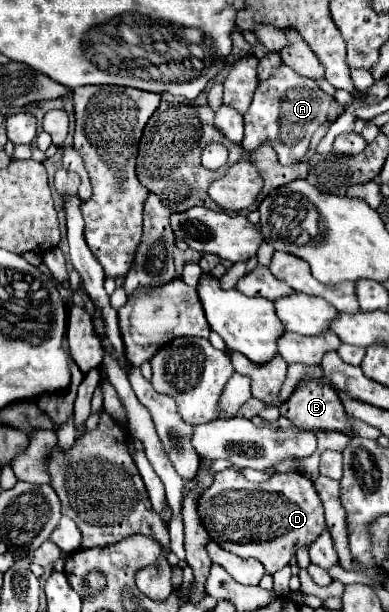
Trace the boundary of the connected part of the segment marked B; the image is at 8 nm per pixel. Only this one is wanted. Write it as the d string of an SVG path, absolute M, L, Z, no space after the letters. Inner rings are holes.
M323 379L301 385L293 397L279 407L279 411L301 429L333 429L353 435L353 425L349 423L337 393Z

